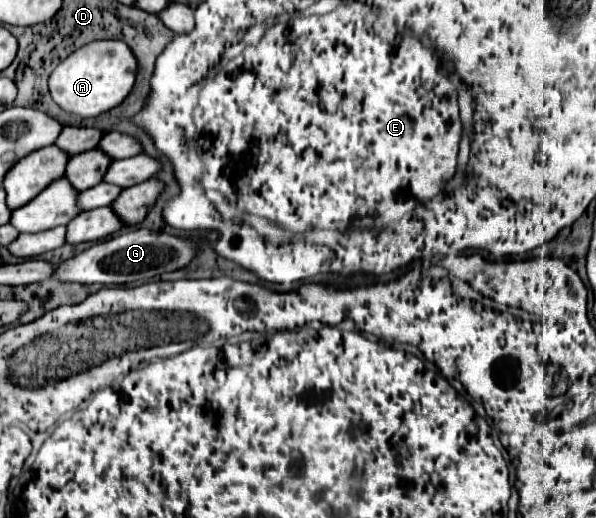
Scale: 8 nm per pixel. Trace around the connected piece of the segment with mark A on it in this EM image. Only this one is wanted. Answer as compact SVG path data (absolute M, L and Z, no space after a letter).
M99 40L69 54L49 76L49 92L57 106L81 118L95 118L119 106L135 84L137 60L119 40Z

